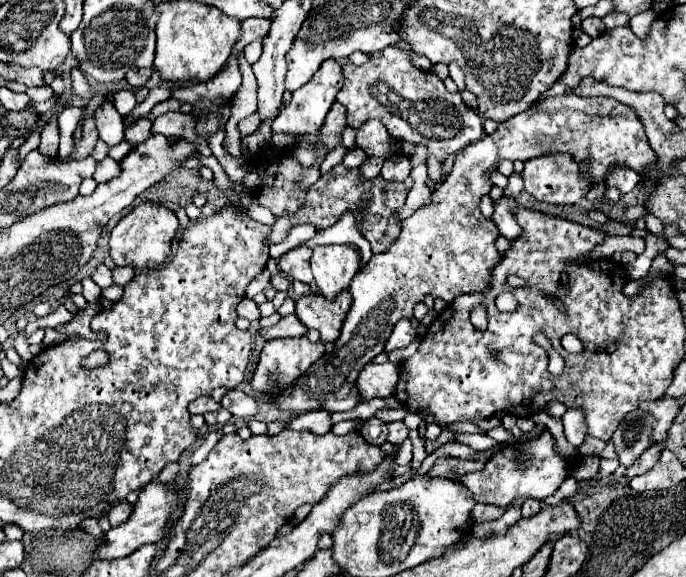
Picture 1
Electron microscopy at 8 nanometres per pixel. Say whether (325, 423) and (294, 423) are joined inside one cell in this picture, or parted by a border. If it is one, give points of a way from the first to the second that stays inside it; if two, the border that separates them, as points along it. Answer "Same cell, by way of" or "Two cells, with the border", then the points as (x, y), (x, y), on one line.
Same cell, by way of (310, 420)

